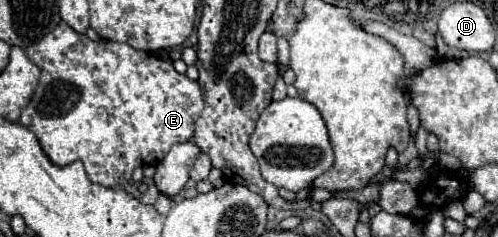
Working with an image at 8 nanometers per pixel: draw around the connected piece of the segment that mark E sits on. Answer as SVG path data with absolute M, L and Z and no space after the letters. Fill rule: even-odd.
M60 22L38 44L28 46L26 56L38 64L40 80L30 104L22 110L20 124L36 134L42 150L54 164L66 166L82 160L88 178L108 188L130 182L136 166L158 164L174 144L190 140L194 122L204 108L198 82L188 80L186 74L178 74L172 62L128 44L116 44L114 40L90 40L66 22Z

